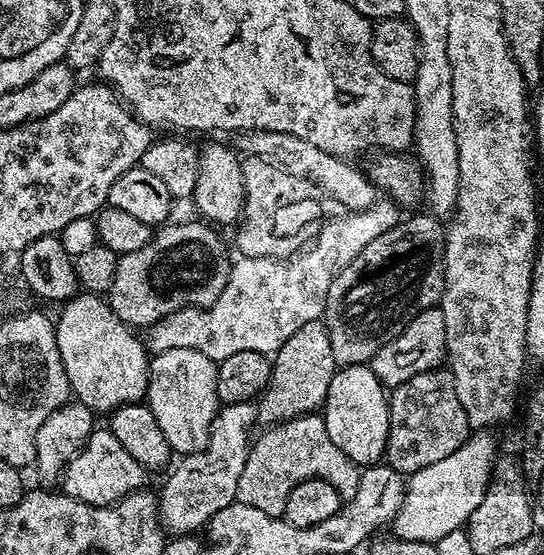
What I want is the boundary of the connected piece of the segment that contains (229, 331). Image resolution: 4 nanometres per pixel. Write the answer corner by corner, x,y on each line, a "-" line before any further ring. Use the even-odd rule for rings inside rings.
379,200
366,210
343,212
337,218
330,219
305,249
285,260
239,257
230,267
228,284
224,284
224,290
213,304
205,308
185,306
183,310
164,316
145,331
145,345
154,354
172,348
192,348
204,352
204,356
208,356
216,364
236,352
260,352
273,356
278,353
284,340
288,340
288,336
296,332
296,328
319,321
325,315
328,288
332,288
334,277
348,264
352,264
352,260
356,260
356,256
360,256
362,249
372,244
376,236
388,232
388,228
392,228
399,220
398,203
393,200

